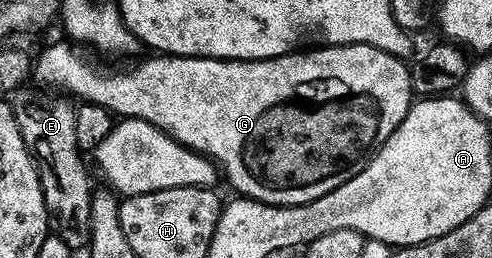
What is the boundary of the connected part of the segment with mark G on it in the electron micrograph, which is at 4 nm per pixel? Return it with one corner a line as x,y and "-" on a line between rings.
67,40
56,41
53,45
48,45
40,53
40,58
38,56
34,61
34,79
36,75
37,86
43,87
48,91
59,91
61,94
67,95
69,98
77,99
76,97
81,97
79,100
81,102
90,104
90,105
101,105
102,108
107,109
109,113
115,115
117,118
123,119
126,117
133,117
134,119
142,119
143,121
149,121
154,127
158,127
166,135
173,137
179,145
184,145
187,149
195,149
209,157
216,162
219,172
222,174
223,180
224,177
229,181
230,184
236,188
235,192
242,197
253,197
256,201
261,201
267,205
305,205
311,201
316,201
320,197
325,197
330,191
334,191
340,186
340,182
349,181
354,175
358,175
362,170
364,170
365,165
368,164
368,160
372,158
373,153
384,144
384,141
393,131
398,127
398,123
402,123
402,119
407,115
408,110
412,108
414,104
414,94
412,92
412,75
409,69
409,66
405,64
403,60
394,55
390,55
386,51
382,51
378,47
370,47
369,45
325,45
323,47
312,47
307,51
297,51
295,53
287,53
281,57
268,57
264,61
221,61
219,57
173,57
171,55
148,55
145,61
137,60
135,63
137,65
132,65
129,69
124,69
119,73
116,69
107,69
104,65
95,65
94,62
88,61
88,57
81,51
75,44
69,43

